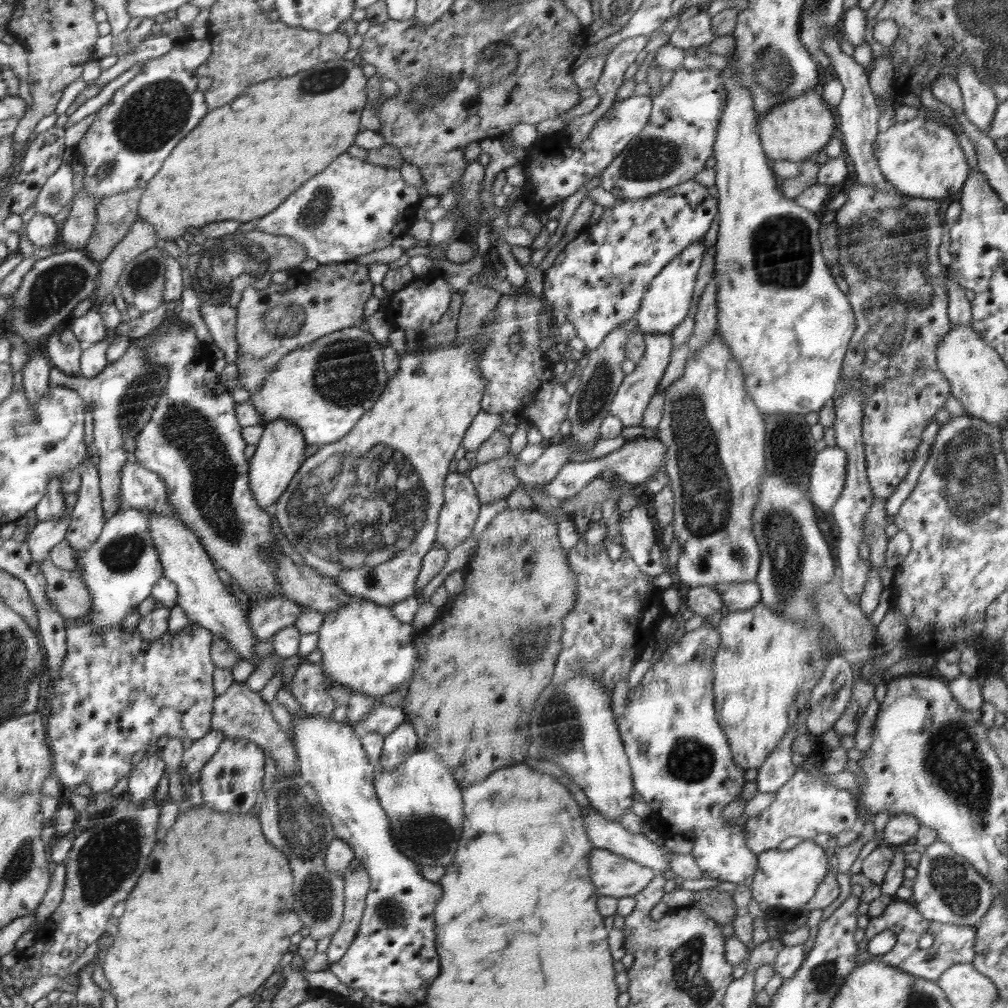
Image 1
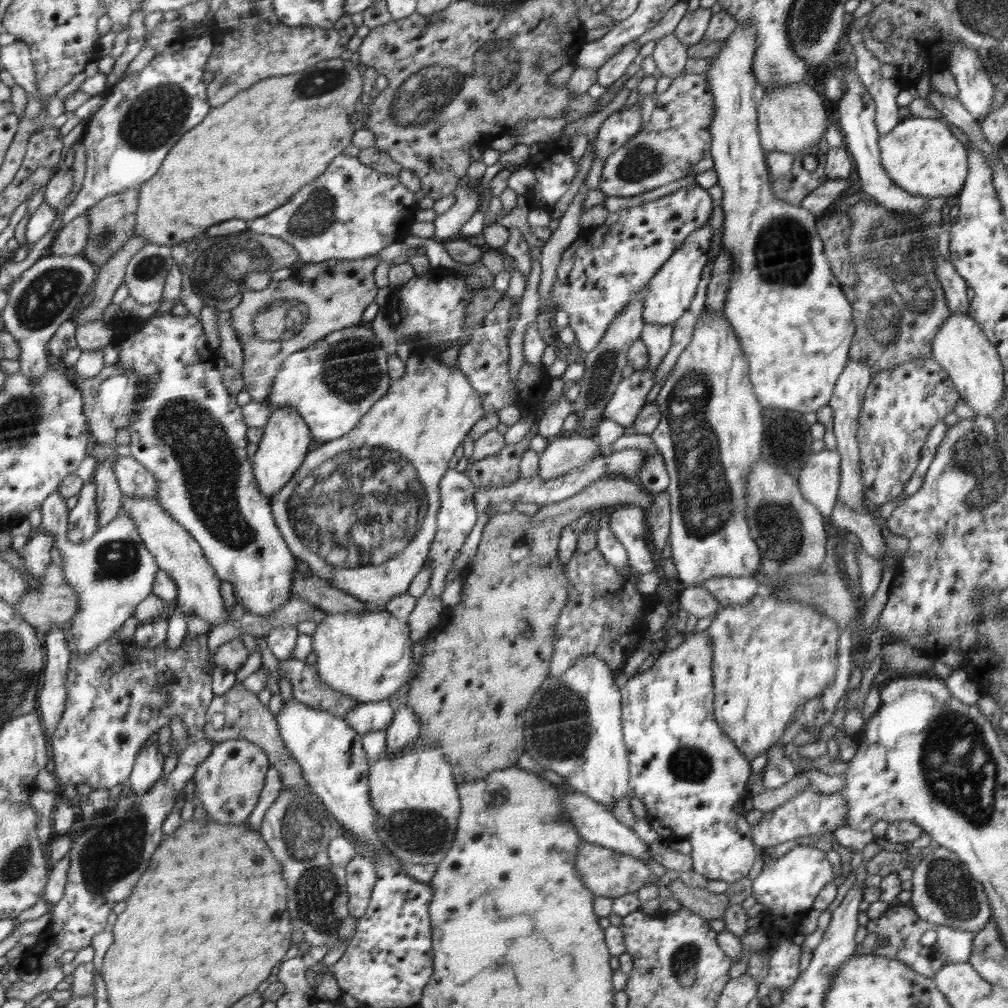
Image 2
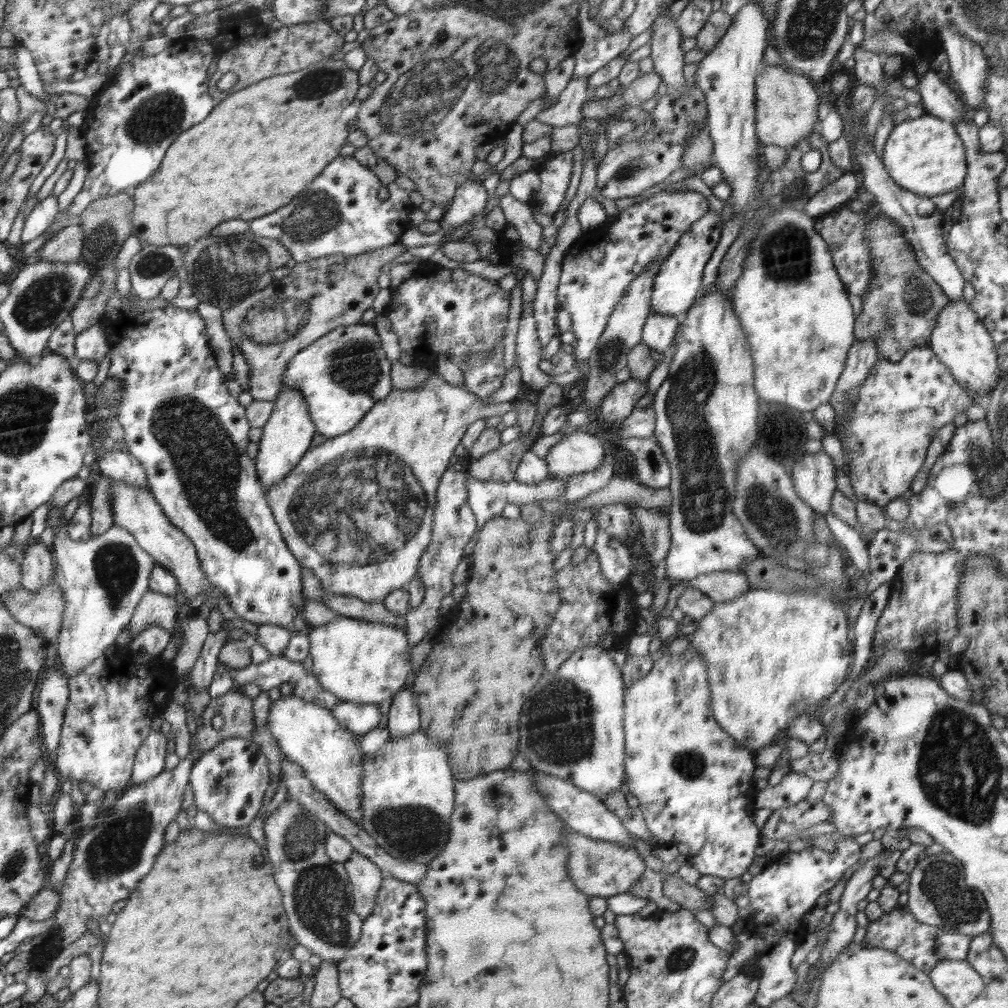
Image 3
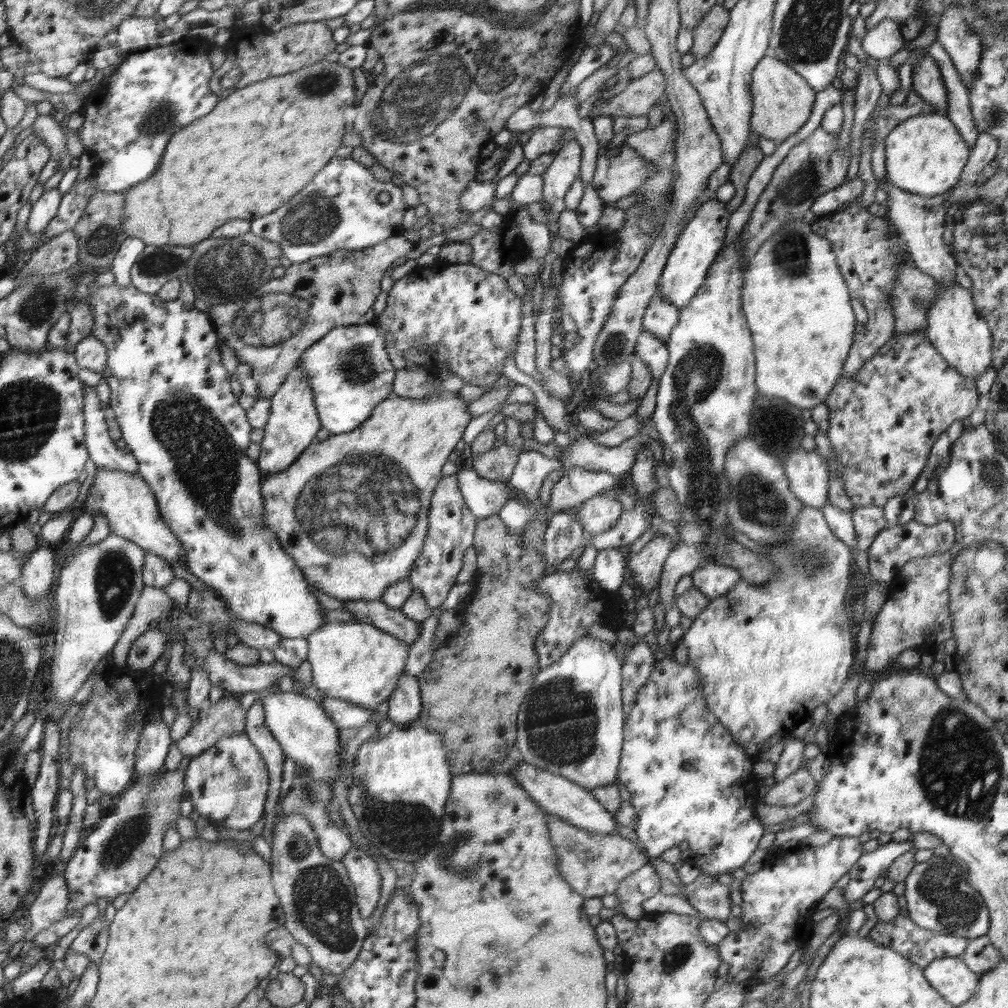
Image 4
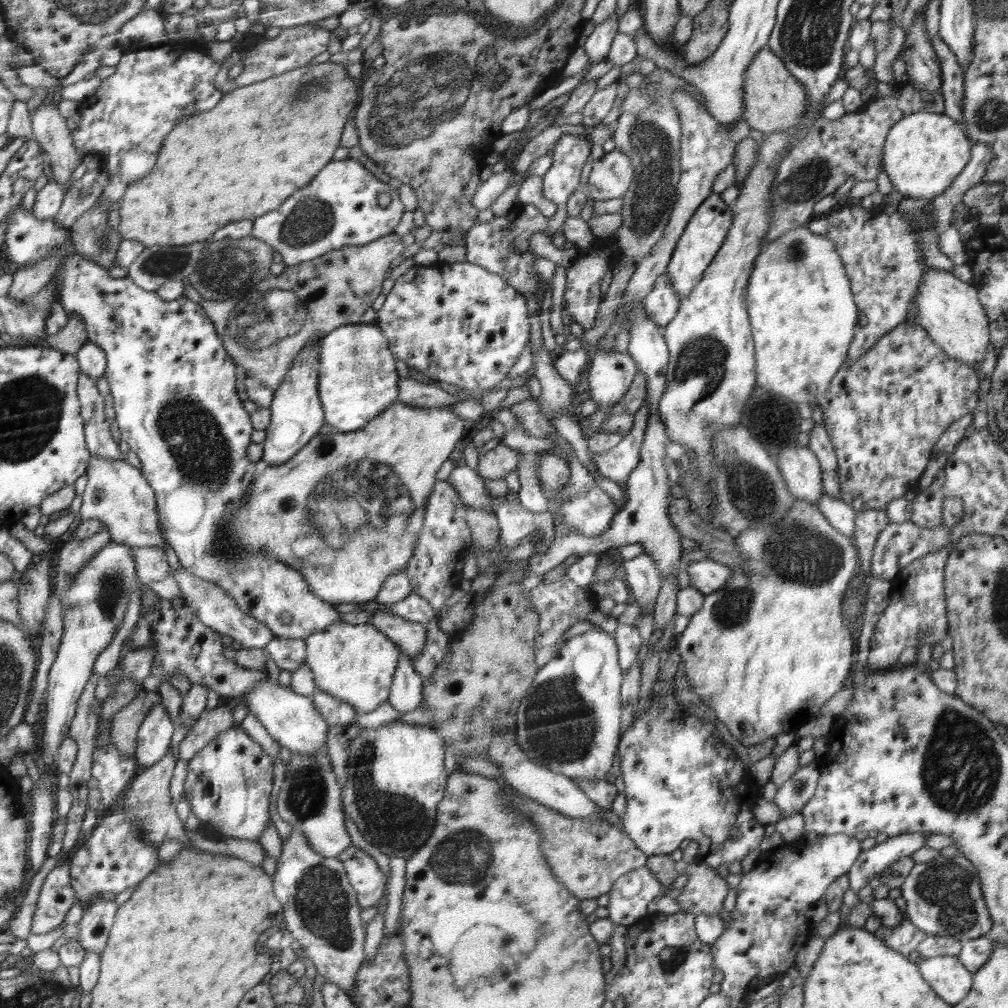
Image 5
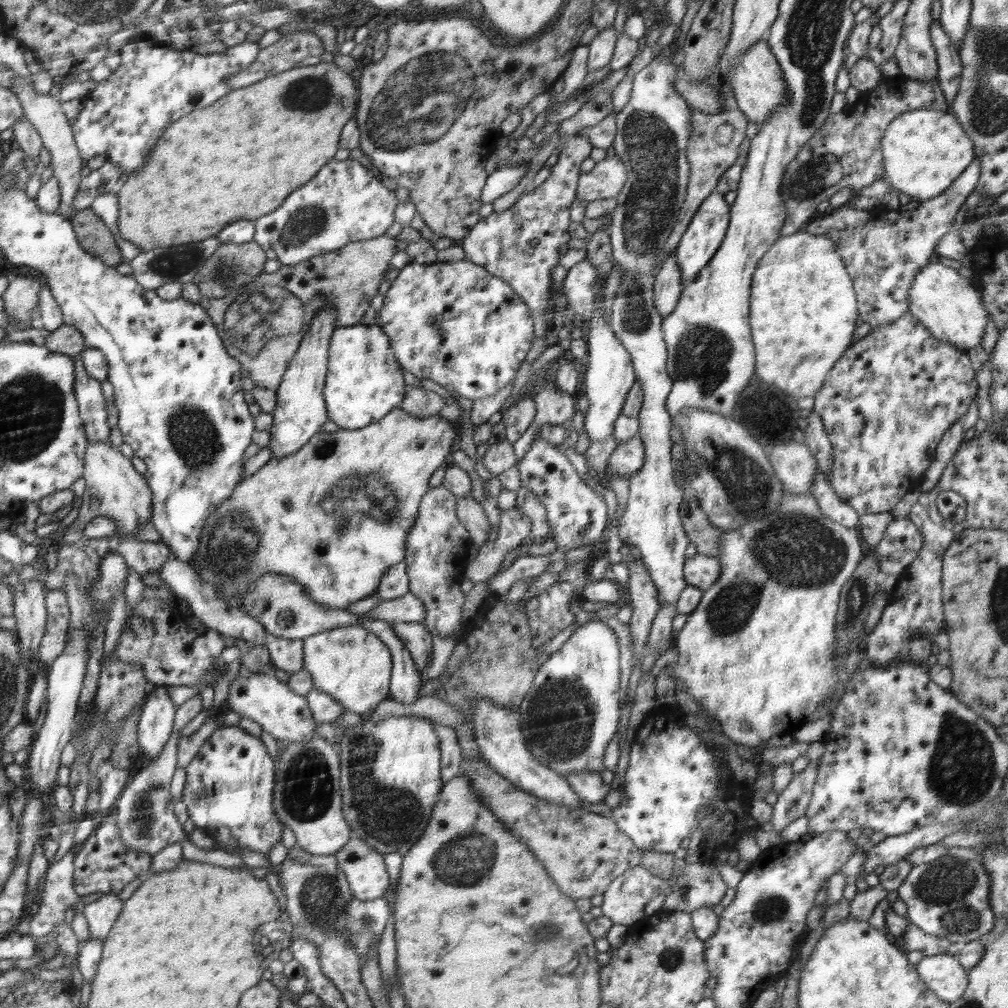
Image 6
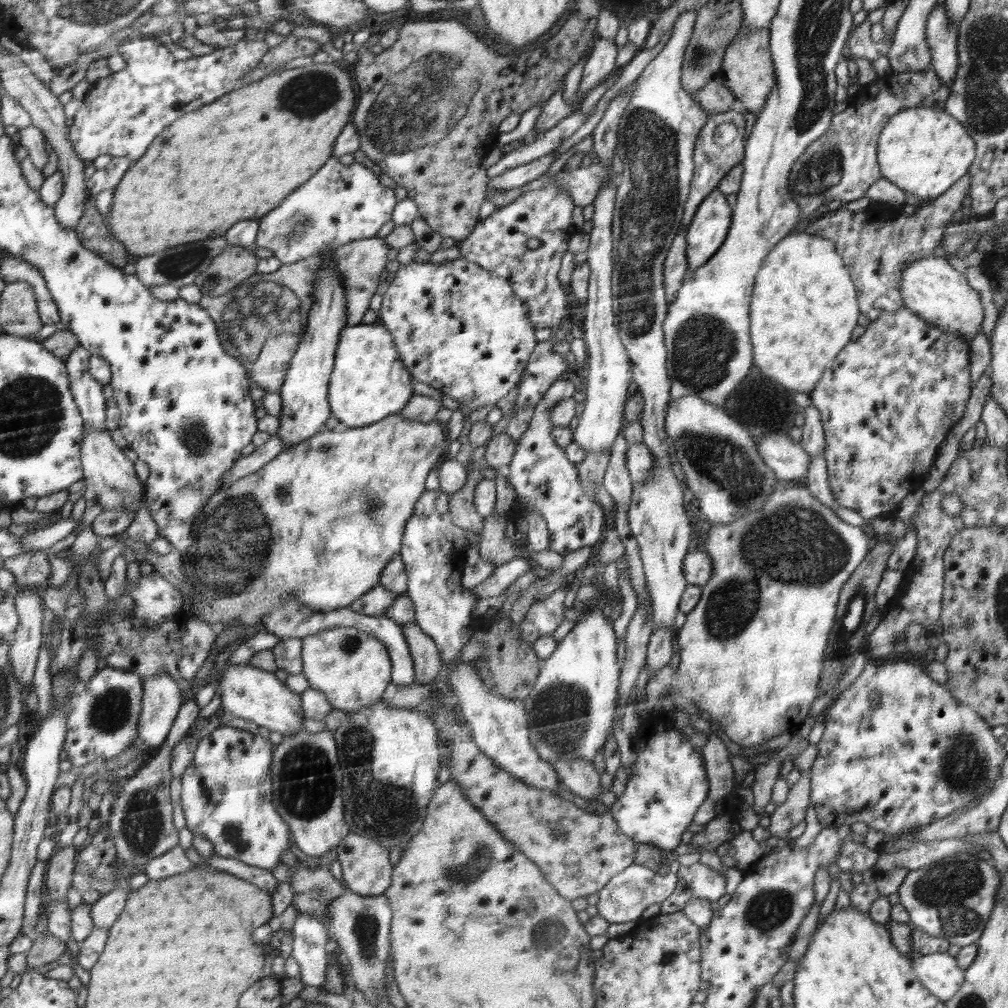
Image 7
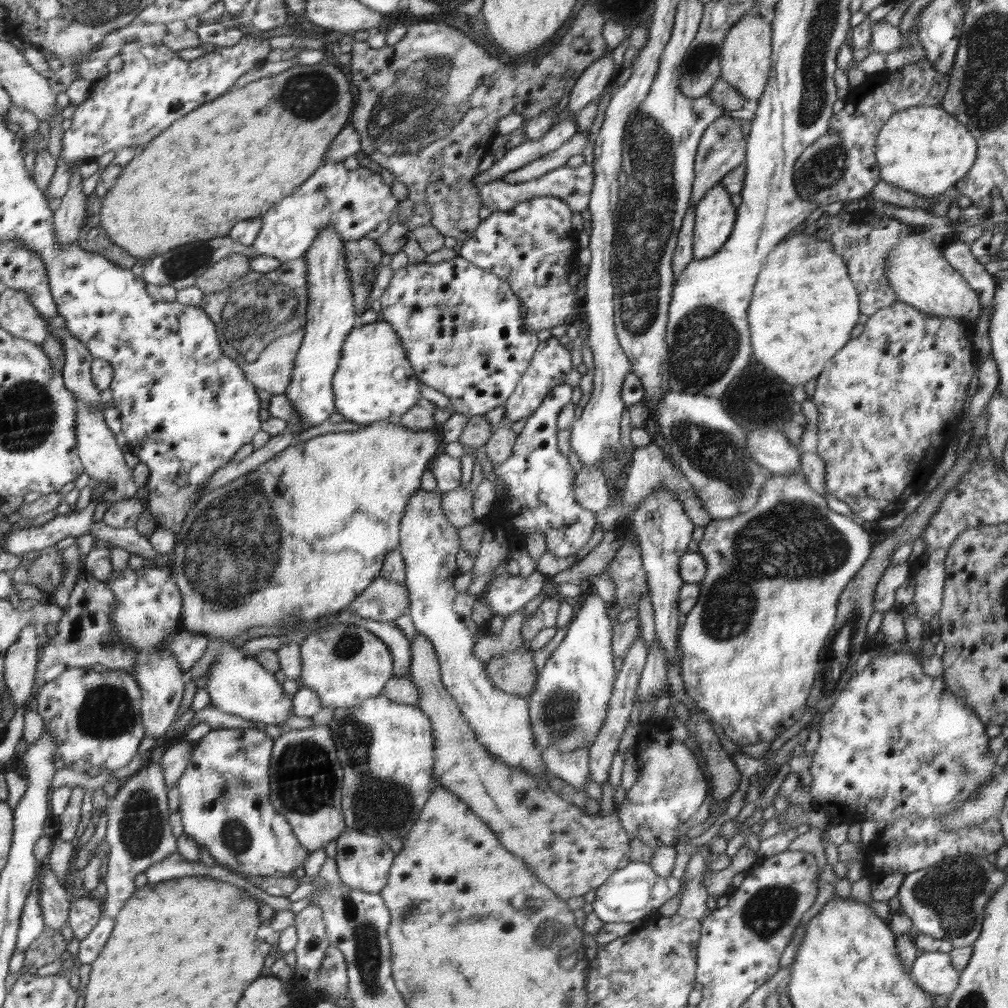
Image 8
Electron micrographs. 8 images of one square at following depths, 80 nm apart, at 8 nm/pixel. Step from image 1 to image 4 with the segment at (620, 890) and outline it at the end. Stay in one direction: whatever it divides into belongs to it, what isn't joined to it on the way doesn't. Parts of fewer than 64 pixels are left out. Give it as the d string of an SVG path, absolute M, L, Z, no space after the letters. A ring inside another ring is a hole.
M547 813L547 827L557 850L559 871L574 891L587 899L615 894L618 885L627 876L634 874L650 860L638 844L622 837L617 832L600 834L585 828L578 828L559 816Z

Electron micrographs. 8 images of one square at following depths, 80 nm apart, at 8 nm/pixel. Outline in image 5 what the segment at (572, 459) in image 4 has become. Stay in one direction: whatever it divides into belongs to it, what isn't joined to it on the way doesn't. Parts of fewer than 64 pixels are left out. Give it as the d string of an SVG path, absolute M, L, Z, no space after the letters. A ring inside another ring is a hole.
M645 400L645 403L633 415L634 422L630 432L625 434L614 448L606 452L590 454L595 472L615 480L622 487L632 470L640 464L640 451L649 417L647 410L649 408Z

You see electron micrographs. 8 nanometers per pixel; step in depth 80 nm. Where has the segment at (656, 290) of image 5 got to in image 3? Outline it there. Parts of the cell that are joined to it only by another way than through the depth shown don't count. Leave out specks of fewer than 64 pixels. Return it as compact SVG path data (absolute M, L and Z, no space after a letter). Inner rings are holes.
M650 312L644 324L642 340L646 346L656 352L664 352L673 344L681 318L670 315L658 315Z

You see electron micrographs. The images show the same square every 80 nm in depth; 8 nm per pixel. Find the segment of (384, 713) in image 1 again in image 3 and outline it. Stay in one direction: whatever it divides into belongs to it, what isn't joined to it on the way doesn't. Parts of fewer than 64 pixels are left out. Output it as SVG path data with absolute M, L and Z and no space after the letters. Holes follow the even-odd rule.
M342 701L331 710L340 724L353 734L368 733L382 720L382 712L376 703L360 704Z

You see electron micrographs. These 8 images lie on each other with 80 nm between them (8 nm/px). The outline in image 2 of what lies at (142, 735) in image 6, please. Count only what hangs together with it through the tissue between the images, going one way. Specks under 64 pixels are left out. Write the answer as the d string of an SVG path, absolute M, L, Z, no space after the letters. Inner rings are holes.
M158 742L146 750L143 750L138 755L137 762L134 763L133 774L127 780L129 782L126 787L138 796L154 786L154 783L160 778L162 774L162 766L164 766L164 755L158 750Z

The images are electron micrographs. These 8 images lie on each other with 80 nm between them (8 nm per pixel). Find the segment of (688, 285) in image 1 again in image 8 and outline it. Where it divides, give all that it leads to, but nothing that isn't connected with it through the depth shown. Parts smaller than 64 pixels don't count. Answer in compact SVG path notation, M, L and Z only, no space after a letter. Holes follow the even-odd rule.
M722 182L702 197L696 206L692 246L694 261L712 257L727 244L738 218L737 212L732 205L731 195L724 189Z

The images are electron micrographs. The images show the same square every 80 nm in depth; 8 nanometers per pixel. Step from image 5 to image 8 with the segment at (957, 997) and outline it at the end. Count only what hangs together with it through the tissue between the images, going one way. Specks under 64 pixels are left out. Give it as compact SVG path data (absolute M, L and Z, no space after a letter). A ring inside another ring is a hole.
M924 952L911 966L912 978L931 994L948 994L958 986L959 973L947 952Z

